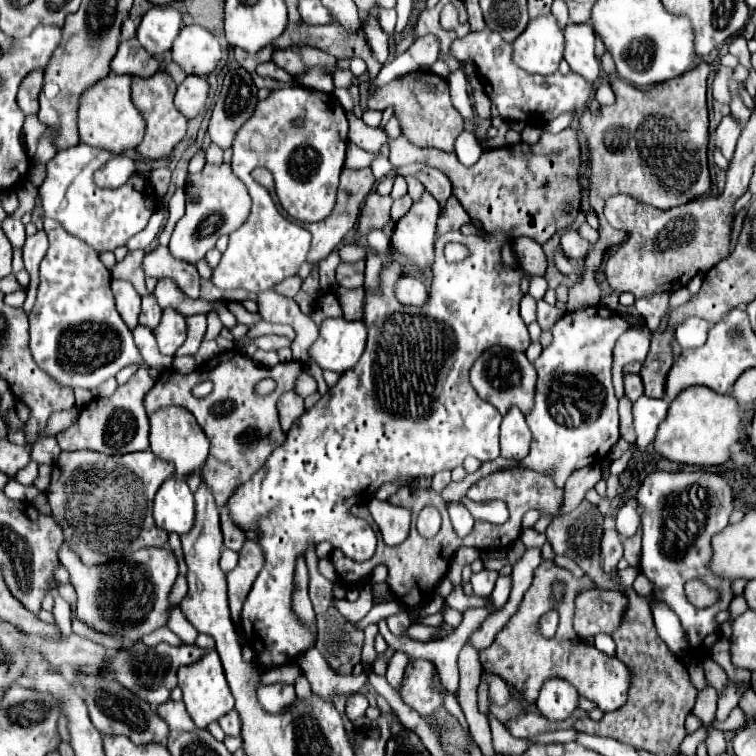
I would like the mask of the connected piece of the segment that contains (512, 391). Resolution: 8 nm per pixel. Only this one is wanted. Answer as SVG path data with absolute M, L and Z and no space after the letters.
M494 345L486 349L472 365L470 369L470 383L476 389L476 393L492 403L502 415L510 407L518 407L522 413L528 413L534 405L534 387L536 387L536 369L534 365L526 359L524 353L512 351L502 345Z

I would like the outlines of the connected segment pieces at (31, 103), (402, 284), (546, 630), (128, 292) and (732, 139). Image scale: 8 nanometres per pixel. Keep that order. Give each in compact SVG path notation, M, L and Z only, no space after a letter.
M34 71L22 81L20 91L18 91L18 107L22 109L26 117L38 113L40 89L42 89L42 71Z
M403 275L397 281L395 296L402 305L424 305L428 299L424 283L410 275Z
M554 610L546 613L546 617L542 617L540 619L540 633L544 635L544 637L550 639L554 637L556 630L558 628L558 613Z
M112 279L112 293L116 297L116 307L124 323L134 329L138 325L140 315L140 295L136 293L134 285L126 279Z
M728 115L720 121L718 129L716 129L716 149L720 149L720 153L726 159L732 159L734 155L734 147L736 147L736 139L740 135L740 125Z

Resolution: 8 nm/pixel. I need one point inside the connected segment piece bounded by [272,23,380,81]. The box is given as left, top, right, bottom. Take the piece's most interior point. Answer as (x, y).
(333, 39)

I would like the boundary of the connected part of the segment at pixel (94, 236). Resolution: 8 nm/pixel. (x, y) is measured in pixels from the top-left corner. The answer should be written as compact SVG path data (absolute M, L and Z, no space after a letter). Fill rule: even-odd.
M86 143L58 151L56 157L46 165L46 179L38 189L44 217L58 221L70 235L80 237L98 253L114 251L116 247L126 245L130 237L144 229L150 215L158 207L154 189L150 189L150 181L142 175L134 173L130 181L118 189L102 189L94 183L92 175L102 169L110 157L110 151L96 149ZM132 181L142 181L142 191L138 191Z

